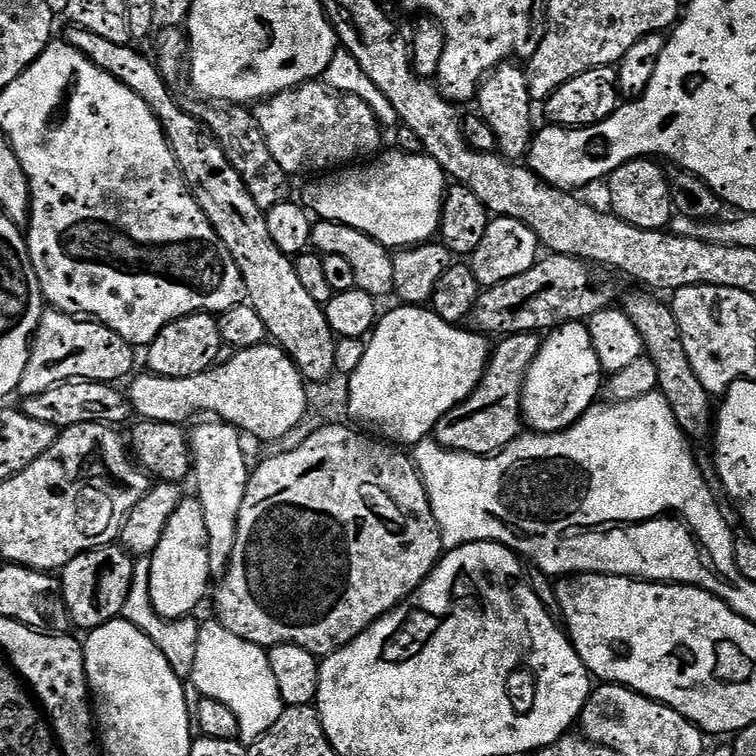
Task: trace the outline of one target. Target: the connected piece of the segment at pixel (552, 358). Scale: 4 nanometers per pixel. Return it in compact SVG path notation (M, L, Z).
M576 321L551 329L543 337L538 354L524 379L520 410L533 433L561 432L576 424L597 403L602 392L602 369L585 323Z

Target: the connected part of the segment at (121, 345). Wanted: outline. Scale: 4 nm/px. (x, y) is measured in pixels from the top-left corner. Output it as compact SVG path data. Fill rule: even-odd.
M55 310L45 311L40 318L40 324L36 327L36 334L30 341L30 351L26 370L22 370L22 382L18 392L21 397L42 394L50 390L56 384L65 384L68 380L101 380L103 384L120 382L120 379L131 377L136 364L137 349L127 344L114 330L91 318L77 318L68 315L67 312Z

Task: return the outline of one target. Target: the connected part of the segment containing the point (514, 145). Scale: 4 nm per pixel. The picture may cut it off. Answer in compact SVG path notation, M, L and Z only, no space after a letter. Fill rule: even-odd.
M505 62L487 73L480 82L480 91L476 93L475 98L475 103L480 104L478 114L494 132L499 155L513 162L527 157L534 135L534 127L532 128L534 101L528 93L528 77L525 69L521 65L519 68L516 64L519 63Z

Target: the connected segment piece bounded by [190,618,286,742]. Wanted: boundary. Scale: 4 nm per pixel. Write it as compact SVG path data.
M215 618L200 624L190 683L198 688L201 697L214 698L214 702L222 702L222 706L232 711L234 718L238 718L239 739L244 742L266 734L286 707L282 694L278 694L278 681L270 670L267 651L254 642L246 642L246 638L238 638L238 634L230 634Z

